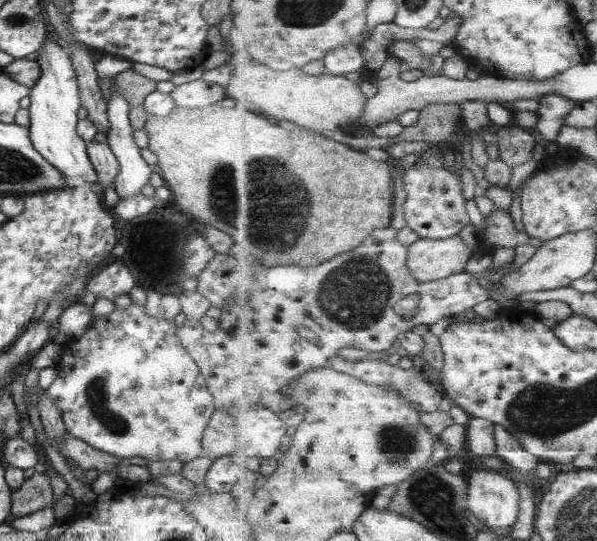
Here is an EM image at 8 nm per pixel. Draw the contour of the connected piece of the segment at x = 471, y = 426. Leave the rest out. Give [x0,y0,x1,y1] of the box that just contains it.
[467,417,497,456]

